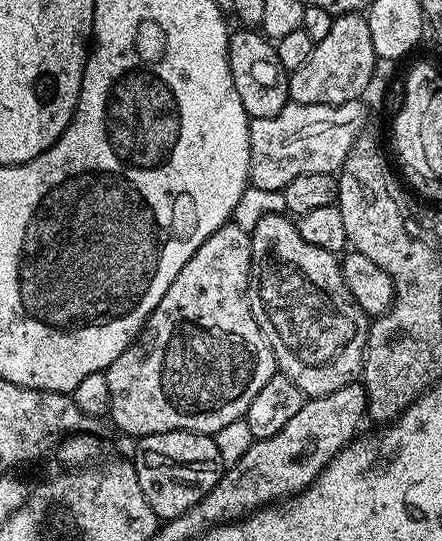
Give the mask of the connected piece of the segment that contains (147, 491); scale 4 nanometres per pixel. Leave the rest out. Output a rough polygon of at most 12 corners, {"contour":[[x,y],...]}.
{"contour":[[214,435],[138,437],[137,482],[160,521],[223,477]]}

